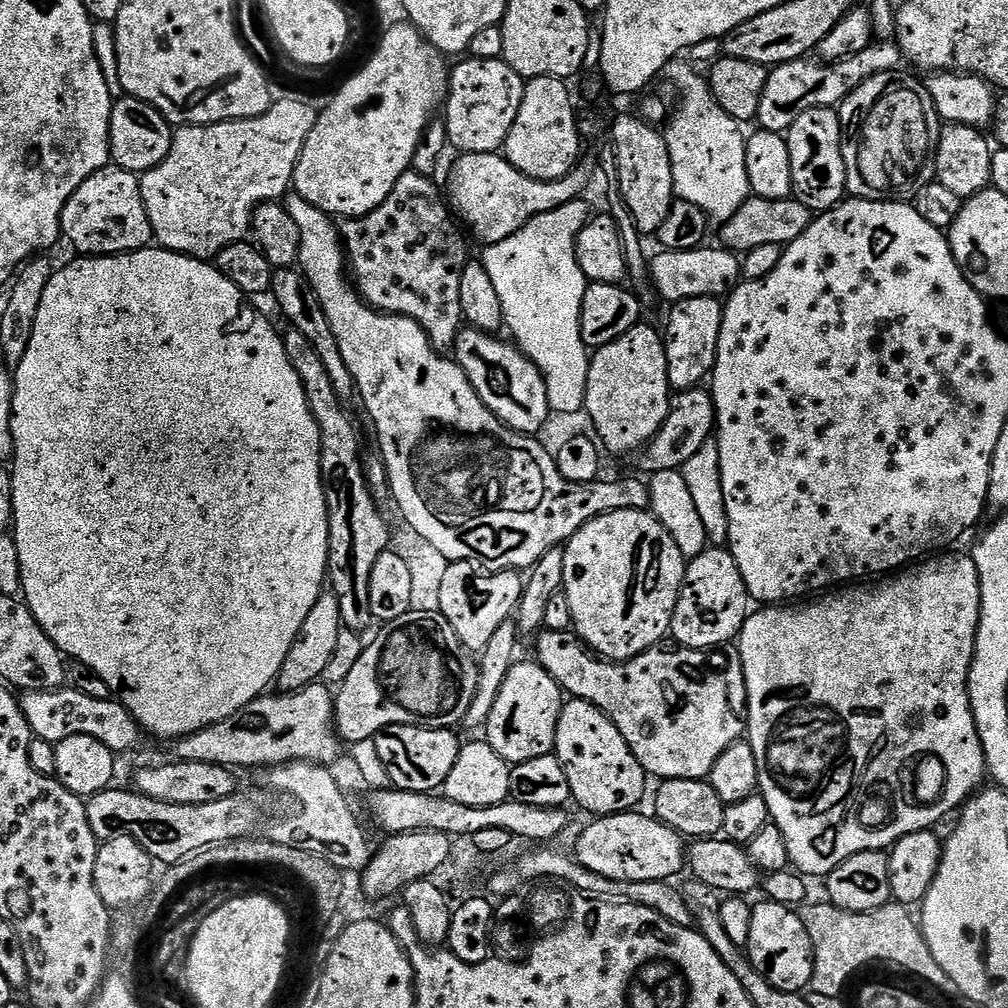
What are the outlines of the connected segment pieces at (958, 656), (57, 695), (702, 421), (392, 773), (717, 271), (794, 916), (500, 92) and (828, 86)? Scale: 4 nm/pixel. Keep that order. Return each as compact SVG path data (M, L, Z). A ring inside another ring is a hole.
M951 552L933 555L875 582L841 587L831 594L813 599L816 600L813 604L796 602L791 606L761 607L761 612L753 611L740 627L740 664L744 667L744 688L748 691L746 739L754 750L754 762L758 762L758 792L764 797L771 823L778 826L786 842L791 867L805 877L827 878L854 854L888 850L906 834L935 829L935 824L943 816L950 815L952 811L953 815L963 808L985 783L982 742L974 726L968 697L968 671L974 658L980 621L980 579L978 566L971 555Z
M71 686L55 688L49 692L24 692L20 696L20 705L26 714L26 722L30 722L33 737L44 739L52 745L66 738L85 736L98 738L98 742L102 742L102 746L111 752L123 754L130 751L142 737L140 723L120 705L119 700L90 698L90 694L82 694Z
M704 388L683 389L677 391L669 399L669 409L666 422L659 428L658 434L644 446L637 457L639 466L646 474L658 471L674 471L683 469L685 462L689 461L702 448L708 439L711 439L715 431L716 411L712 404L711 393Z
M399 724L398 726L386 726L376 735L375 742L378 748L378 755L382 760L383 766L386 768L387 774L390 776L390 782L392 783L392 787L401 788L402 790L406 790L407 792L426 792L429 794L435 793L437 790L443 789L444 783L446 782L446 778L450 775L450 769L454 766L454 761L458 758L458 754L460 753L460 745L462 743L461 737L456 737L457 733L453 731L451 728L419 728L418 726L414 726L413 724Z
M701 246L690 250L657 251L657 256L651 257L650 283L667 302L685 300L686 298L702 298L703 296L715 296L724 298L731 293L737 284L741 283L740 274L741 257L735 252L729 252L723 246L708 248Z
M765 899L763 903L756 904L752 909L747 958L752 963L752 969L762 974L770 986L783 992L803 993L811 985L814 974L814 950L803 915L797 909L787 908L770 899Z
M464 58L460 62L457 68L451 69L445 112L442 112L444 125L448 127L449 145L453 149L456 147L460 154L499 153L510 134L510 126L514 126L514 118L518 118L526 81L502 58Z
M873 43L857 56L849 60L840 60L836 64L817 62L812 58L803 58L773 67L768 74L766 90L762 94L758 124L763 131L787 133L792 125L806 110L811 108L830 108L839 106L859 84L866 82L879 72L894 72L901 67L902 53L895 43Z

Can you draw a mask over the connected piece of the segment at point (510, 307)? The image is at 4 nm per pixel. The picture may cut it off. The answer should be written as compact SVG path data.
M579 198L566 205L558 206L557 209L549 210L546 213L540 213L536 217L530 218L528 222L520 230L514 234L510 234L508 238L490 245L483 249L482 263L486 266L491 280L494 282L494 291L498 293L498 299L502 301L502 310L504 311L504 328L507 335L511 337L517 348L524 355L530 358L530 362L534 362L534 366L538 366L538 370L542 374L542 378L546 382L546 398L548 399L548 407L553 413L561 412L564 416L572 416L575 412L578 414L584 412L584 399L586 398L586 382L588 381L588 361L590 359L590 349L582 342L582 334L580 333L580 315L582 314L582 298L586 294L590 281L582 274L582 270L578 266L578 258L576 257L576 239L578 234L588 224L590 217L593 215L594 209L587 204L587 199Z

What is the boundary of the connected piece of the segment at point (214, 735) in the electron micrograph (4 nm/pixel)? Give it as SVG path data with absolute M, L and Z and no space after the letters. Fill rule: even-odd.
M317 682L297 692L283 694L265 694L250 702L242 710L222 718L222 722L206 726L189 736L181 736L171 745L173 757L186 762L206 762L220 764L223 768L264 768L271 770L281 764L303 762L306 764L323 764L332 766L340 756L342 741L336 730L334 719L334 692L329 685Z

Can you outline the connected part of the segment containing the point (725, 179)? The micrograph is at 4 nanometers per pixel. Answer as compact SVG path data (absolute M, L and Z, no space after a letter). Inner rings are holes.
M669 63L666 69L666 76L672 79L673 86L680 91L680 109L671 113L662 132L670 150L670 166L674 174L672 190L676 200L691 202L708 216L713 225L723 226L750 199L752 187L746 174L746 132L740 129L743 128L741 121L730 118L730 114L718 106L707 79L703 75L699 76L690 65L680 63Z

